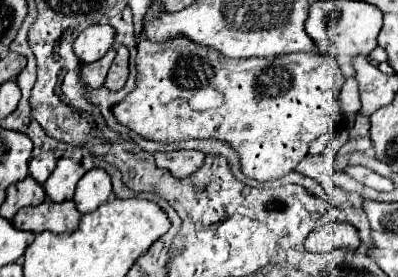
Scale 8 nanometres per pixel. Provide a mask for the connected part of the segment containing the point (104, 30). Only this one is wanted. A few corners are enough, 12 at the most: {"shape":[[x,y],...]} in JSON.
{"shape":[[92,25],[74,41],[84,63],[102,59],[114,43],[114,27]]}

